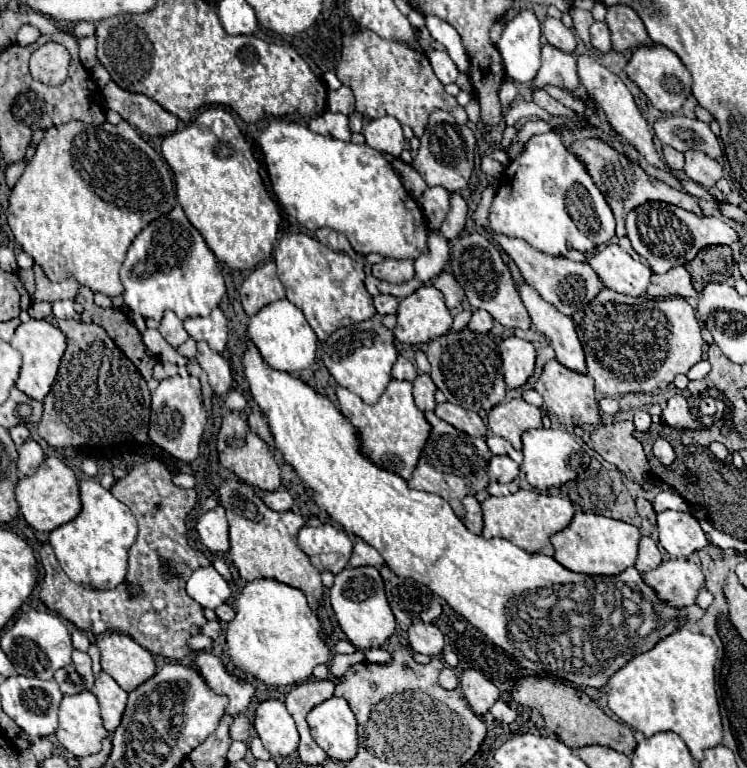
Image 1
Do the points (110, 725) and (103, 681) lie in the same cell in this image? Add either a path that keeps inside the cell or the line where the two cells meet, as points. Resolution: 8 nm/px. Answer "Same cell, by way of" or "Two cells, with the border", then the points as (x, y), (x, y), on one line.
Same cell, by way of (105, 703)

